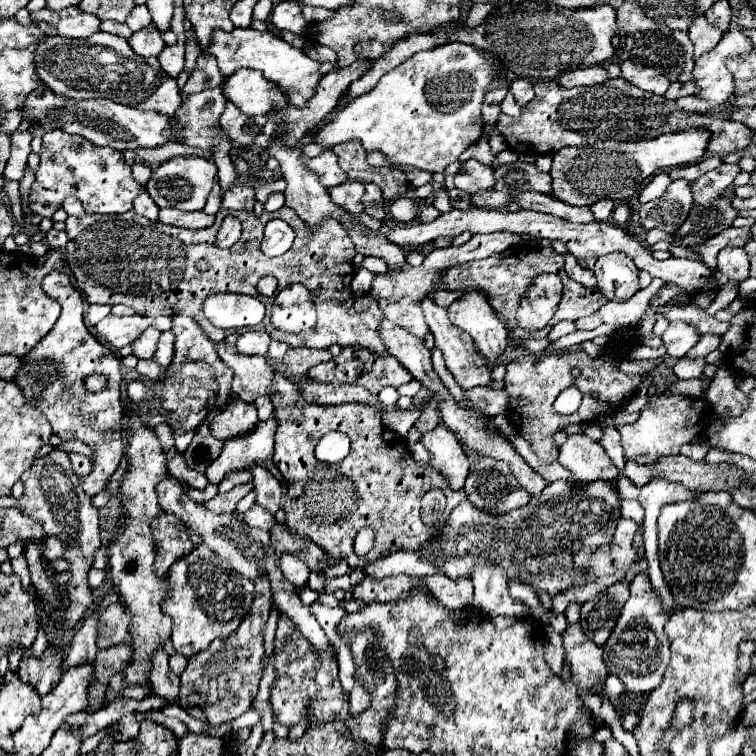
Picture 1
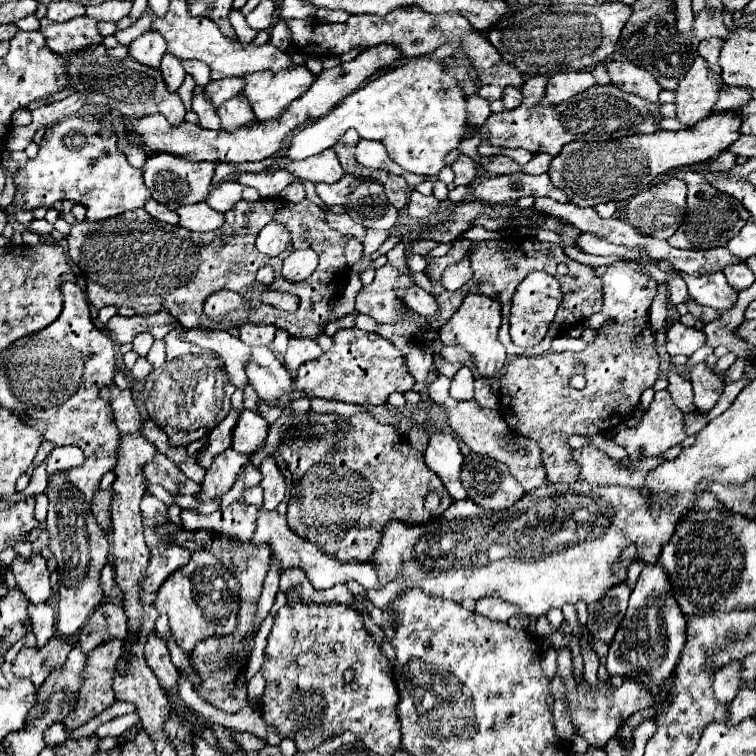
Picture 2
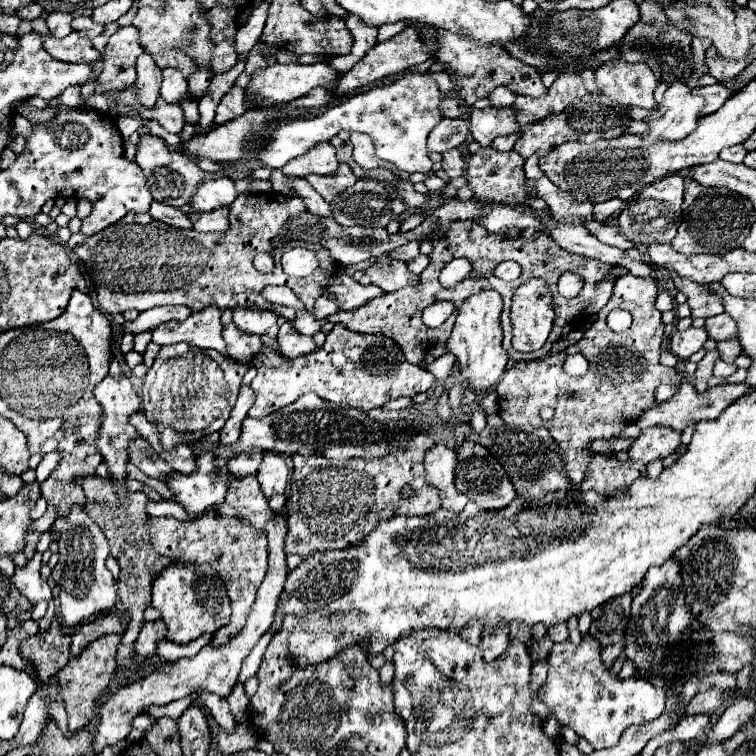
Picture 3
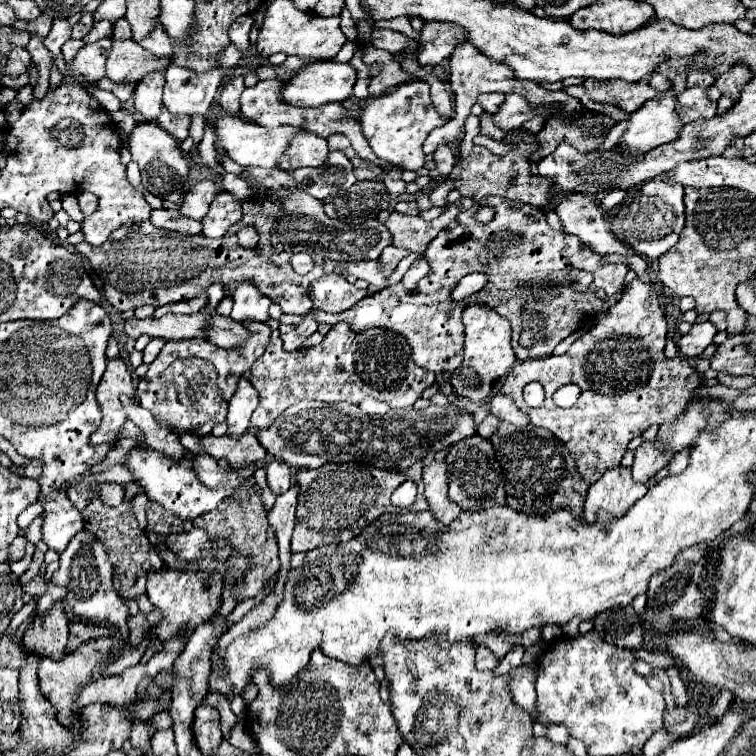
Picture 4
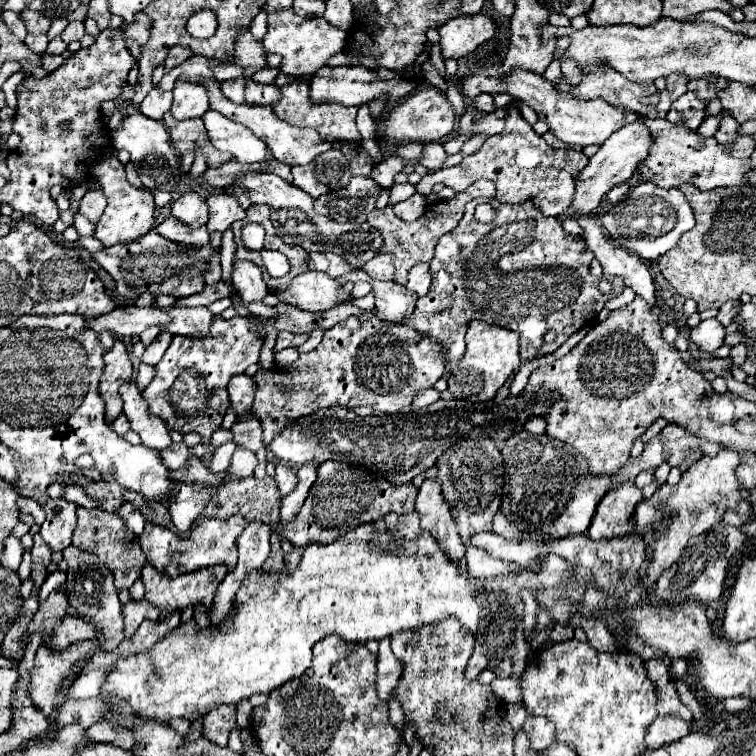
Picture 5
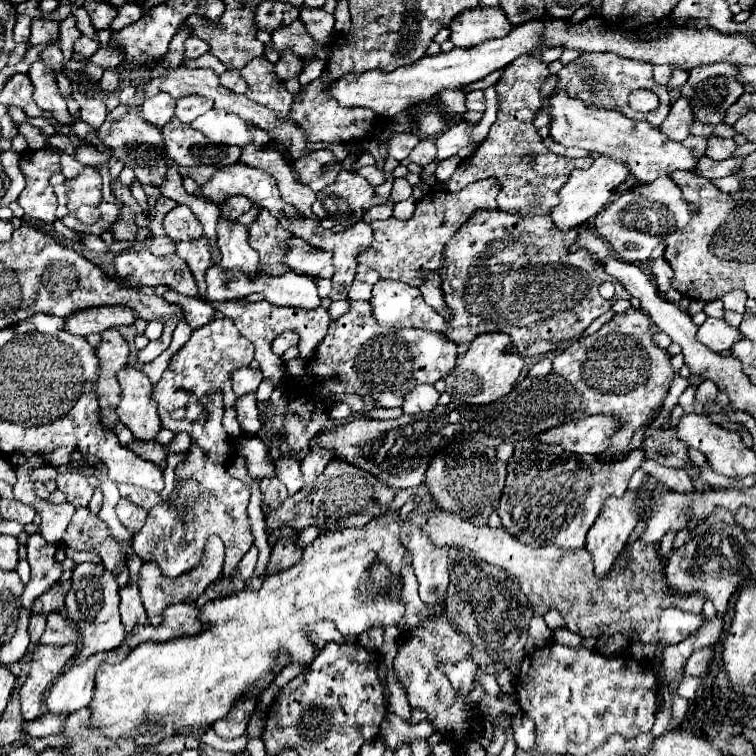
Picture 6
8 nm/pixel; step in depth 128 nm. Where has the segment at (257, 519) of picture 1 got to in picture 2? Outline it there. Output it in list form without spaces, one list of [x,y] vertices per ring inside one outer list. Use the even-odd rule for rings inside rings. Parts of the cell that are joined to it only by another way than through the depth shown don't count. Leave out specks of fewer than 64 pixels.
[[[242,500],[228,506],[226,510],[216,510],[208,516],[196,514],[192,510],[182,510],[180,518],[186,530],[214,530],[220,536],[238,538],[238,540],[250,540],[256,532],[256,518],[260,508],[258,506],[246,506]]]

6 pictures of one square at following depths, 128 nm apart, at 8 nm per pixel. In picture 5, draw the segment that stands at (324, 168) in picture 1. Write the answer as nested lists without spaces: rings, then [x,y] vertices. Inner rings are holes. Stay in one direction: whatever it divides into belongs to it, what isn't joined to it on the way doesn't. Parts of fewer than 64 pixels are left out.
[[[206,82],[204,84],[208,88],[210,94],[210,108],[222,112],[224,116],[228,116],[234,122],[244,124],[246,128],[250,128],[256,136],[260,136],[260,140],[264,138],[264,142],[268,144],[268,150],[272,152],[274,160],[288,164],[288,166],[296,166],[296,164],[310,164],[318,154],[330,150],[330,142],[322,140],[320,134],[312,128],[296,128],[286,124],[284,120],[276,118],[270,106],[250,106],[250,104],[232,104],[230,100],[224,100],[224,96],[220,96],[220,84],[218,82]]]

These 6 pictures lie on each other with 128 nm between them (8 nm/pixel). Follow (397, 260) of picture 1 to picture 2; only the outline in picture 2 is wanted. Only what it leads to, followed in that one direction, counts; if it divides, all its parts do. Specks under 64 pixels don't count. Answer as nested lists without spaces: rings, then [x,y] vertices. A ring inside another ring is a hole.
[[[328,212],[328,224],[330,224],[334,230],[338,230],[342,236],[352,236],[352,238],[356,238],[358,242],[364,242],[366,232],[368,232],[364,226],[360,226],[358,222],[354,222],[348,214],[336,216],[336,214]]]

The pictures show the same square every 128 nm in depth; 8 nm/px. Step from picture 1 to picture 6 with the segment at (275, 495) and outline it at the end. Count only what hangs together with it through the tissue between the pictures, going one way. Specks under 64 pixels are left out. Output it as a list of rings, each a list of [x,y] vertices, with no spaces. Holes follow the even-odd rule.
[[[282,456],[280,460],[276,460],[274,464],[276,468],[276,476],[284,482],[284,486],[288,488],[288,494],[296,494],[304,482],[302,482],[302,472],[300,472],[300,462],[294,460],[294,458],[288,458],[288,456]]]

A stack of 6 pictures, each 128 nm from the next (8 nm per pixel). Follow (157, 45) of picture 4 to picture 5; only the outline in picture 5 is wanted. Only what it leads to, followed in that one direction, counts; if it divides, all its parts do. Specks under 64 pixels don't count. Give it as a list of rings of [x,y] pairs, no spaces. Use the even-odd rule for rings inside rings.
[[[138,12],[136,14],[136,24],[130,24],[126,26],[126,32],[130,38],[134,38],[140,46],[144,46],[150,38],[150,32],[152,32],[152,20],[144,14],[144,12]]]

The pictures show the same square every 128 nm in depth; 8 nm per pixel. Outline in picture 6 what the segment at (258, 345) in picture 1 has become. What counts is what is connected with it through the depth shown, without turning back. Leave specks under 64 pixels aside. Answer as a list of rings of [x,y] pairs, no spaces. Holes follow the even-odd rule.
[[[218,220],[218,244],[222,252],[220,266],[230,270],[238,268],[248,276],[258,274],[258,252],[246,242],[248,228],[234,226],[234,222]]]

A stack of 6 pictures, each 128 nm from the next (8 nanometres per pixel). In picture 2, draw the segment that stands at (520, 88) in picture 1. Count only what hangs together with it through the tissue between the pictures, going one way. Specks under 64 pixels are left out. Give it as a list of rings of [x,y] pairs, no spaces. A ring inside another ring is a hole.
[[[508,86],[508,88],[504,90],[504,98],[502,98],[502,102],[504,102],[504,106],[506,106],[508,110],[518,108],[518,106],[522,104],[522,100],[524,100],[524,96],[522,96],[520,88],[516,88],[516,86]]]

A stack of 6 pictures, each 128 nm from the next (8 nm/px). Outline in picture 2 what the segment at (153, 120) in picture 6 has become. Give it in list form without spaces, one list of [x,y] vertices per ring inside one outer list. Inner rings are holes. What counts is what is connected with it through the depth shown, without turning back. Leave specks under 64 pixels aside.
[[[144,32],[142,36],[138,36],[134,42],[130,42],[128,52],[146,66],[158,68],[160,66],[160,58],[166,52],[166,40],[160,32]]]

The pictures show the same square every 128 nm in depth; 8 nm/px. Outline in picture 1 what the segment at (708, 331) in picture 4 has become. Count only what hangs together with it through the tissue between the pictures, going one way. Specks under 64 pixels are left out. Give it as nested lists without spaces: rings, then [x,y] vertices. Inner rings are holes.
[[[670,322],[668,330],[662,336],[668,356],[672,356],[676,360],[680,360],[698,342],[698,338],[700,336],[696,334],[694,326],[686,324],[686,322]]]

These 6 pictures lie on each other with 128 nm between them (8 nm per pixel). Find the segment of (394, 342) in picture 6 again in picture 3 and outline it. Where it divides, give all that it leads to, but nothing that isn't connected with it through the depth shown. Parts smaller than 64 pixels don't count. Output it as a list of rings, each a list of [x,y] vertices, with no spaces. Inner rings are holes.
[[[334,324],[332,332],[326,336],[326,344],[320,346],[316,352],[312,352],[312,356],[300,356],[300,360],[284,360],[276,350],[264,348],[264,356],[260,356],[260,360],[256,360],[254,366],[258,368],[258,374],[252,380],[252,390],[256,394],[256,400],[248,412],[252,418],[264,418],[272,412],[278,412],[280,408],[292,404],[294,400],[298,400],[298,396],[308,392],[314,392],[322,400],[334,402],[338,406],[352,406],[366,412],[376,406],[384,406],[392,398],[416,396],[418,392],[426,392],[434,382],[434,376],[430,372],[426,372],[422,366],[410,364],[404,358],[402,350],[394,344],[394,340],[386,336],[354,332],[344,328],[342,324]]]

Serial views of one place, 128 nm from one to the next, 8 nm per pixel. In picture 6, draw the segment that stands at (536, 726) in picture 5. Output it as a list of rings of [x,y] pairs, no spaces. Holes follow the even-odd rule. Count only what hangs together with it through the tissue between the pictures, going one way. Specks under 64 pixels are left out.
[[[518,712],[510,718],[510,724],[512,724],[514,740],[516,740],[518,748],[522,748],[524,752],[536,750],[536,726],[532,724],[532,720],[528,716],[524,716],[522,712]]]

